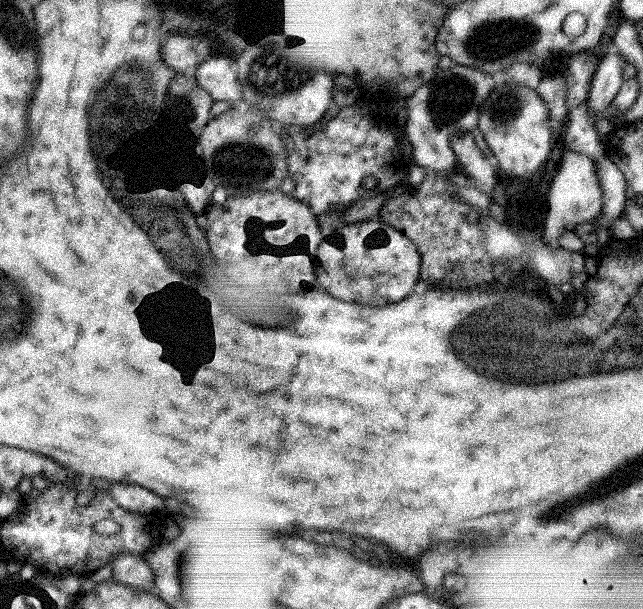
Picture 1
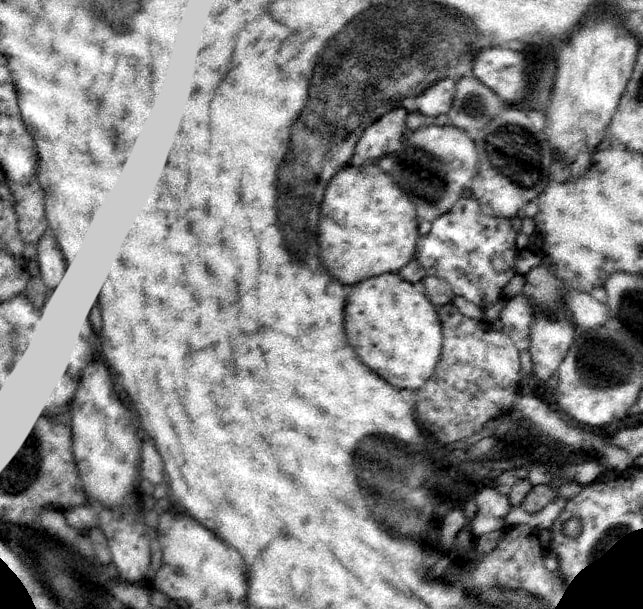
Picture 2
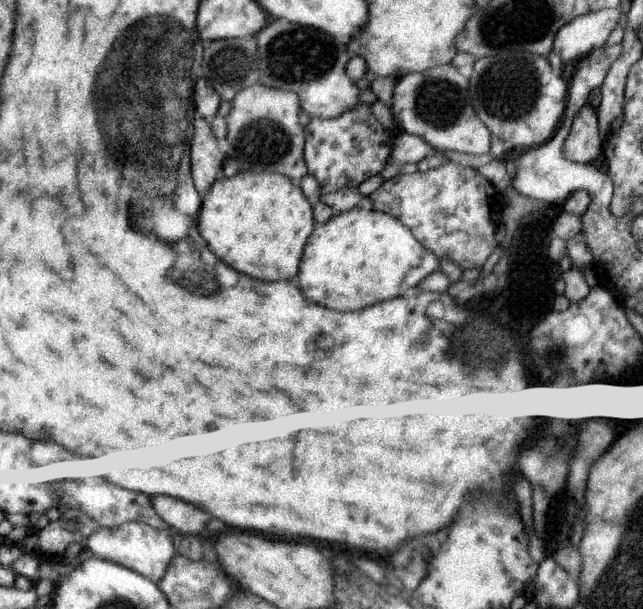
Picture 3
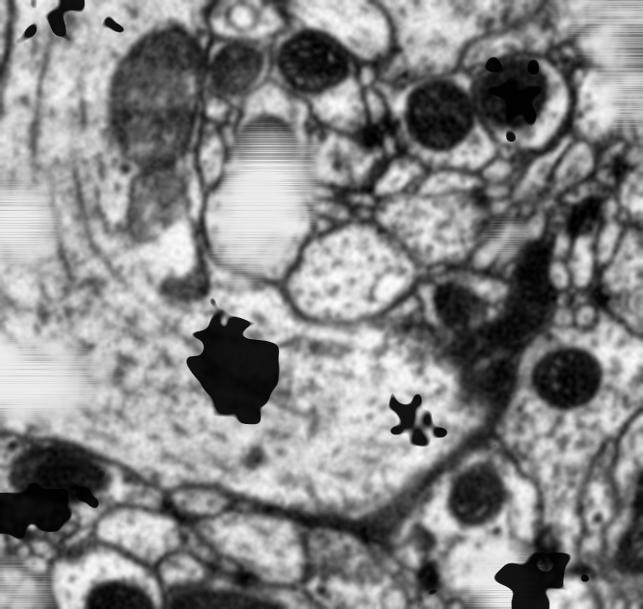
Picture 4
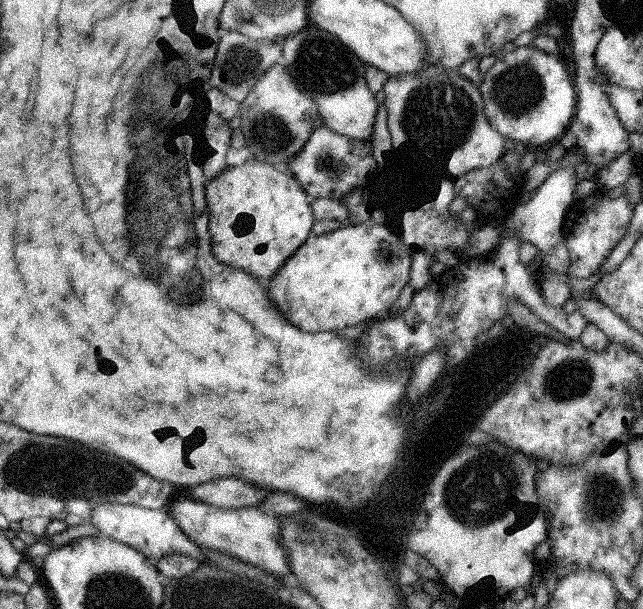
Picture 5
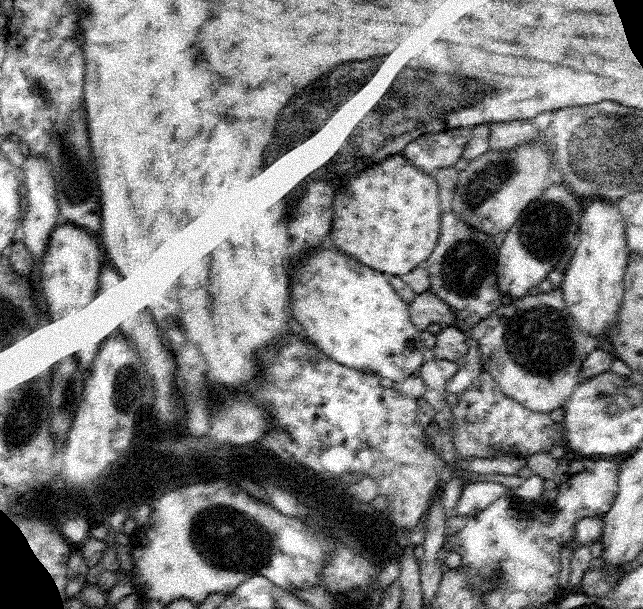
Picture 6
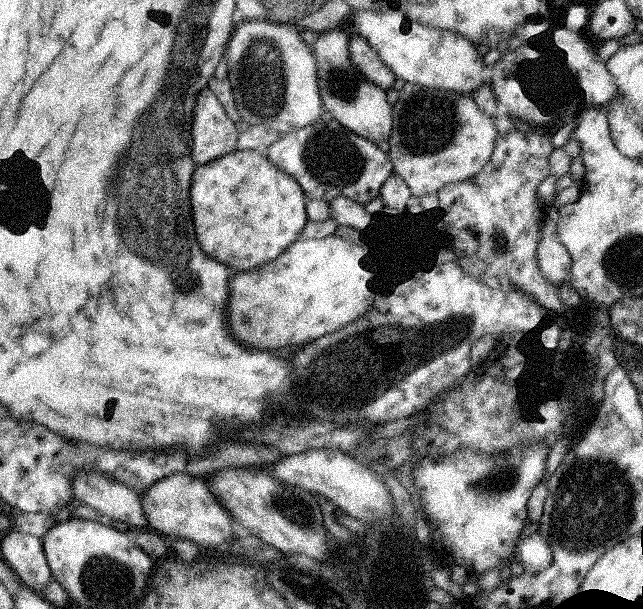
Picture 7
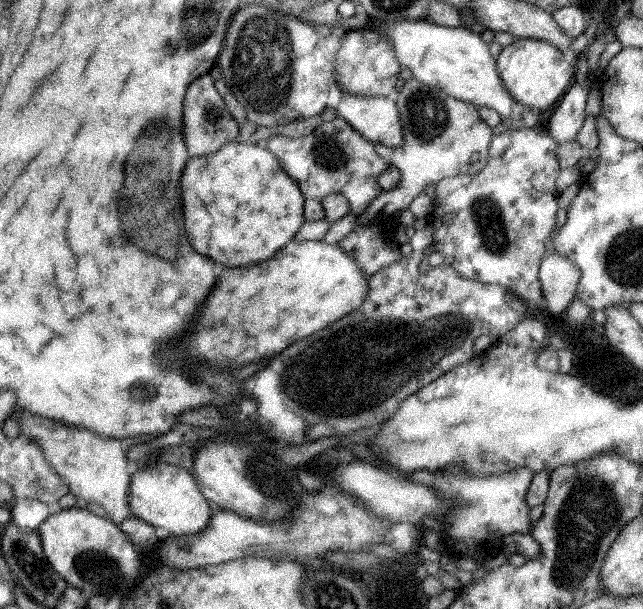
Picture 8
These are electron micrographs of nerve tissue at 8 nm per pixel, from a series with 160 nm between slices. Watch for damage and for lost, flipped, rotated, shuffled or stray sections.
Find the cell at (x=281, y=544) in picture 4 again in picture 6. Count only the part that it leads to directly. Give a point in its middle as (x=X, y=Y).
(x=71, y=271)

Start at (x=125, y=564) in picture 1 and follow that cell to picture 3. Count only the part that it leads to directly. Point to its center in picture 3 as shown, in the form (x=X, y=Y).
(x=137, y=546)

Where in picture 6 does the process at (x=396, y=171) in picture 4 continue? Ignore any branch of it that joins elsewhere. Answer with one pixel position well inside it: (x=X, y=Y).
(x=426, y=308)

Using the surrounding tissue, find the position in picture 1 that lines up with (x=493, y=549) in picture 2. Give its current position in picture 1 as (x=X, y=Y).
(x=609, y=297)

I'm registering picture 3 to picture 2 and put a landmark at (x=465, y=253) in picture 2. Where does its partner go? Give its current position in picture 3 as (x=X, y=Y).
(x=341, y=153)

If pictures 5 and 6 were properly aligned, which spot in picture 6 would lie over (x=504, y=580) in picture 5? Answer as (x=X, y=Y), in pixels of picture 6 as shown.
(x=151, y=593)

